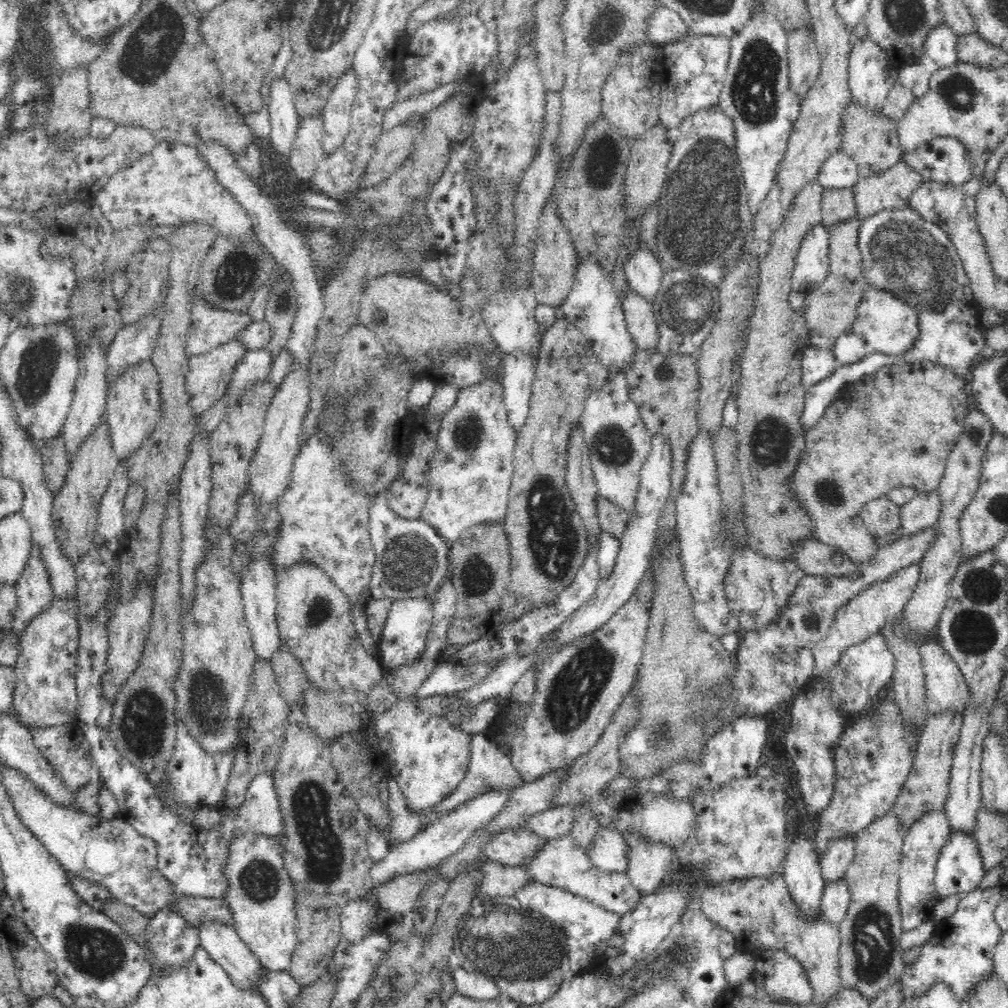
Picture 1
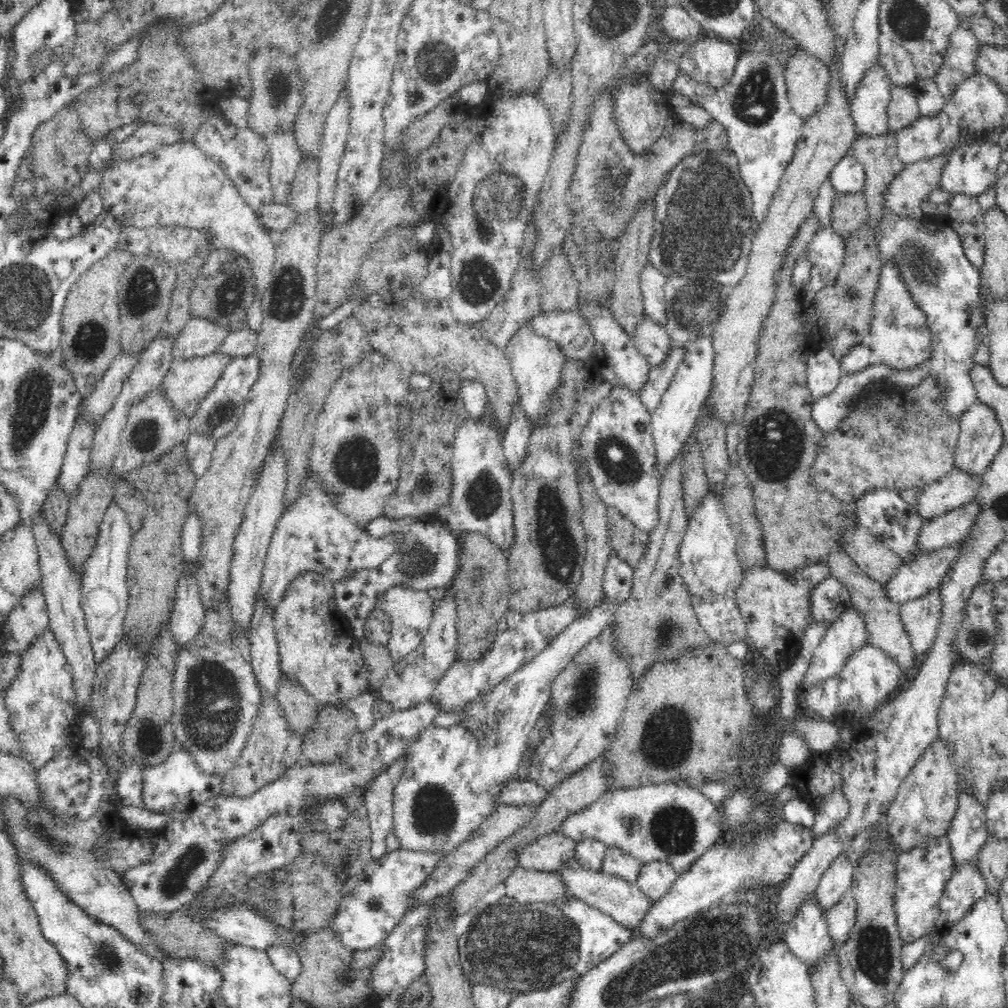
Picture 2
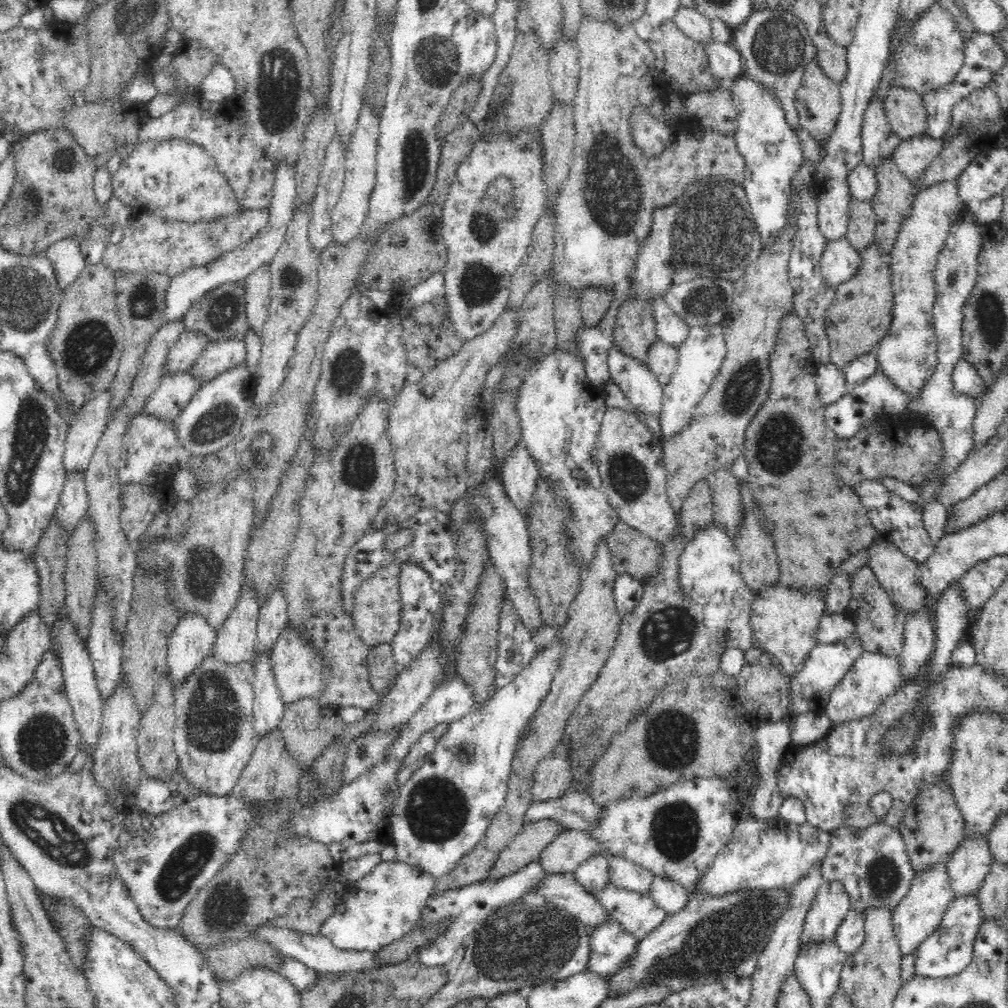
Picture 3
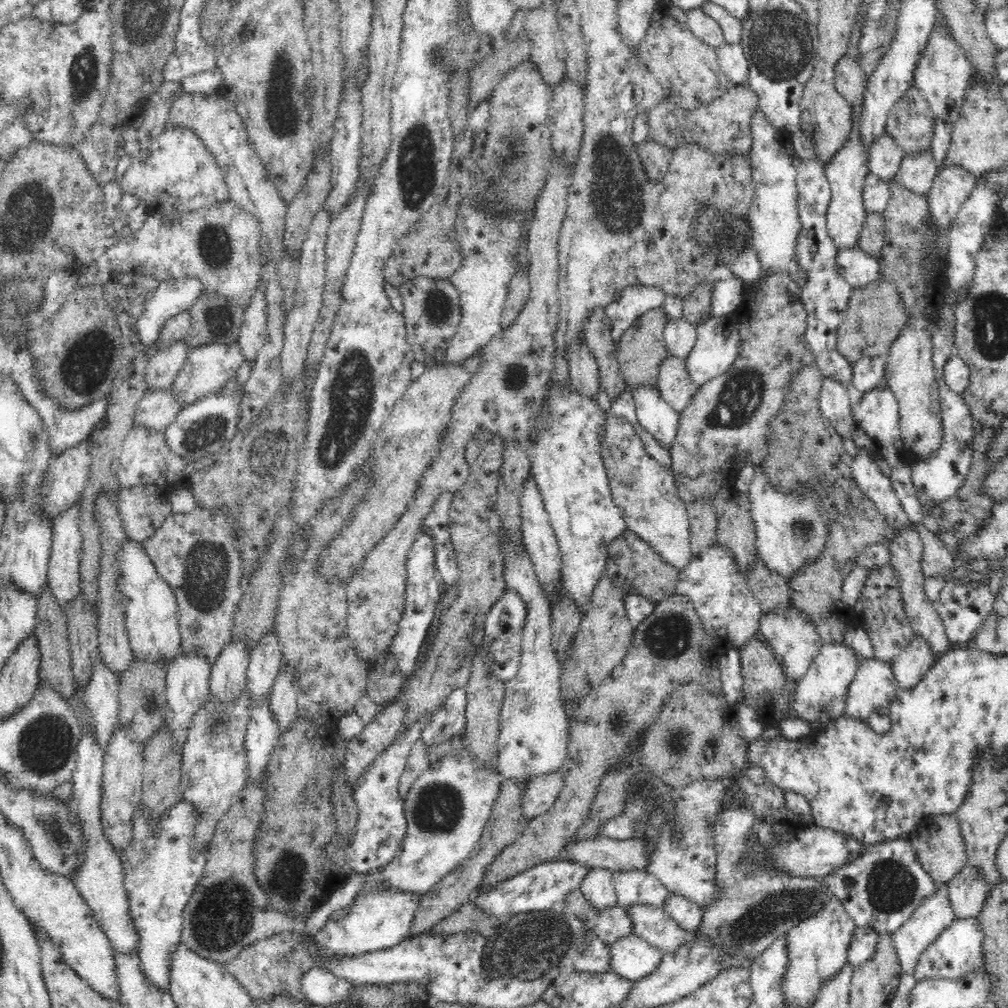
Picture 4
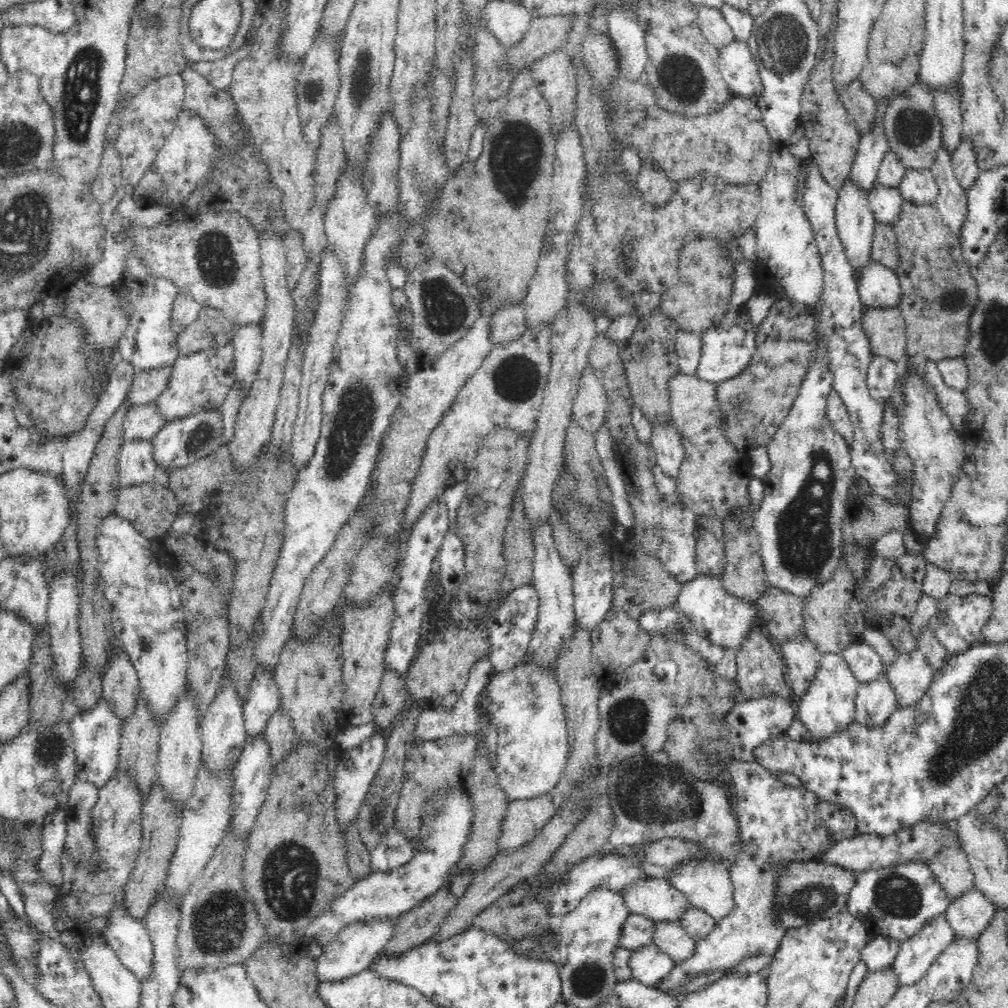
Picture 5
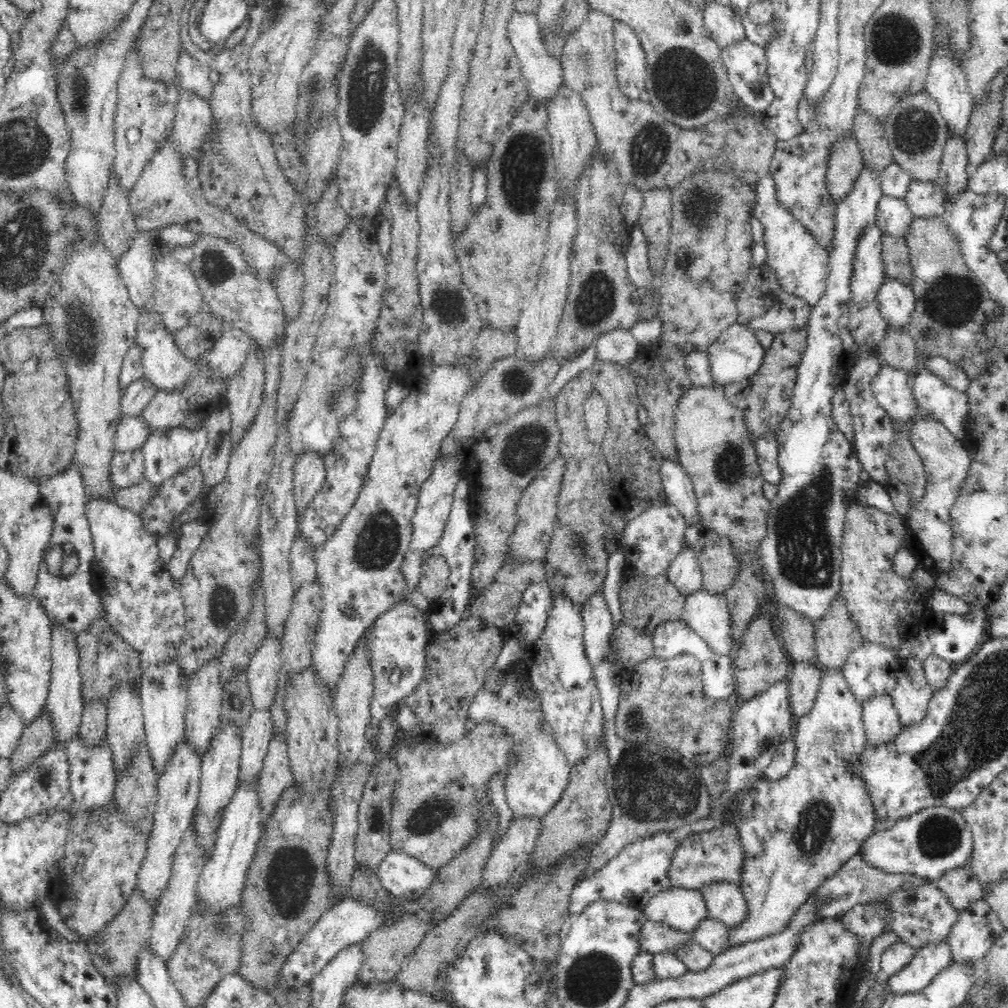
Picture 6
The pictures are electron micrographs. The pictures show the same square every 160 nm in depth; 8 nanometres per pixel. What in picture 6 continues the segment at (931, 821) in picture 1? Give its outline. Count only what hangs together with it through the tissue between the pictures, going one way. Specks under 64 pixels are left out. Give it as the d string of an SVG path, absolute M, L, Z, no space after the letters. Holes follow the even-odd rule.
M947 940L925 944L916 949L916 954L902 970L887 978L891 993L904 995L920 992L952 962L952 951Z

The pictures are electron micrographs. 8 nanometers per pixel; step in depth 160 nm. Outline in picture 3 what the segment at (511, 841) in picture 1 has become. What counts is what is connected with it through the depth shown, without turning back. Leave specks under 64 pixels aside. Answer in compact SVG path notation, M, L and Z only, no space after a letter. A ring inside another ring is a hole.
M564 829L542 850L537 862L547 872L574 872L590 856L608 856L601 842L594 840L584 831Z

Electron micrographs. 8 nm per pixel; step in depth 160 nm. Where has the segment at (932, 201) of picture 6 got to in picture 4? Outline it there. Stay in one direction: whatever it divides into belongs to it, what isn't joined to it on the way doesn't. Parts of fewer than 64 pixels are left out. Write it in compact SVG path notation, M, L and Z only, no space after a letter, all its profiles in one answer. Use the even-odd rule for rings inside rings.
M932 149L905 153L894 180L904 188L919 195L925 195L932 188L934 177L939 173L934 163Z

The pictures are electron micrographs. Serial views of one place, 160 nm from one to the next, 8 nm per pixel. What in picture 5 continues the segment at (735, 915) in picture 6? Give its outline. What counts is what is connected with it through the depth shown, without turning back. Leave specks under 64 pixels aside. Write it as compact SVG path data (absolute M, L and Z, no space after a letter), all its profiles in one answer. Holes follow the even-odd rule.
M694 858L690 862L680 864L675 868L667 879L674 888L677 888L691 902L692 907L704 910L714 920L720 920L730 914L734 908L733 892L734 887L731 881L729 868L723 861L699 860Z

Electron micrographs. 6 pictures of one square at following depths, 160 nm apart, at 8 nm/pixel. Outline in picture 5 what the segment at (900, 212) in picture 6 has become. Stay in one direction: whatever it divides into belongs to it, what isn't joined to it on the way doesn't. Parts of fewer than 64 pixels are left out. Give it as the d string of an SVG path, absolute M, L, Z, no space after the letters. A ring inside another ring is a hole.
M876 182L869 194L869 207L875 219L884 224L893 224L902 210L903 196L897 188L888 188Z

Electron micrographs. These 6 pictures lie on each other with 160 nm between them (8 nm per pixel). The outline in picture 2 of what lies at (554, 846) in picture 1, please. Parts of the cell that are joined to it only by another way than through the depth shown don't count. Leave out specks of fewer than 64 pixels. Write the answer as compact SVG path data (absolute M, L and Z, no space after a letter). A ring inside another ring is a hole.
M575 857L570 858L566 866L562 866L557 872L560 873L569 894L600 909L630 930L637 927L649 911L652 900L640 890L637 883L632 884L616 875L605 875L601 870L585 868Z

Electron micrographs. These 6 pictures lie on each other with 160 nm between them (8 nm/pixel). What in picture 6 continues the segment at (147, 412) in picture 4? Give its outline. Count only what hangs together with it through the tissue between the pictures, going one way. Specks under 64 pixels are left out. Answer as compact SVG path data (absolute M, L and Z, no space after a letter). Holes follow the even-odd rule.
M126 416L120 419L114 436L114 448L118 452L142 449L151 430L141 416Z

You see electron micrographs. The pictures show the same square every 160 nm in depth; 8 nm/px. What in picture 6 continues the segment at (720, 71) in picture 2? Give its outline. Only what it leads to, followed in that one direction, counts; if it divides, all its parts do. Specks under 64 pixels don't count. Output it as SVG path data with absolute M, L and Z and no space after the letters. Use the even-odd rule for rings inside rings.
M745 39L738 44L732 44L721 49L721 57L739 103L745 105L752 112L764 114L775 97L768 80L768 61L765 47Z

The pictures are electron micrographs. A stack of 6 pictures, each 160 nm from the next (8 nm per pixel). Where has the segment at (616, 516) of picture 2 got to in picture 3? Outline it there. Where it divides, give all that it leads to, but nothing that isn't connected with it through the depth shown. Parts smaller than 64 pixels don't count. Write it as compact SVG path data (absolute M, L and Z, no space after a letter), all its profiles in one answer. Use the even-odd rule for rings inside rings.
M623 521L615 525L606 539L618 574L630 574L642 584L657 575L662 548L656 541Z

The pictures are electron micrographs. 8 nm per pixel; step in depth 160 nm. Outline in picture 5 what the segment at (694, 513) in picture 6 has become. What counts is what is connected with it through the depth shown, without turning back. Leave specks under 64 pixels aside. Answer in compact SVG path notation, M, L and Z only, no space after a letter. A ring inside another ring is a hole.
M664 424L656 428L652 426L652 433L650 445L657 454L657 468L675 481L685 455L680 433L674 428L674 424Z

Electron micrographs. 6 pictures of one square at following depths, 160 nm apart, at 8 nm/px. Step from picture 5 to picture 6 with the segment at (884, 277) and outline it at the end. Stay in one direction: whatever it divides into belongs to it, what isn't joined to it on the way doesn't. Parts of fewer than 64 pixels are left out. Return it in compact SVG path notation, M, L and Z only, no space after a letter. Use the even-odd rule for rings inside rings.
M886 276L878 291L878 307L890 327L906 330L916 308L916 296L911 286Z

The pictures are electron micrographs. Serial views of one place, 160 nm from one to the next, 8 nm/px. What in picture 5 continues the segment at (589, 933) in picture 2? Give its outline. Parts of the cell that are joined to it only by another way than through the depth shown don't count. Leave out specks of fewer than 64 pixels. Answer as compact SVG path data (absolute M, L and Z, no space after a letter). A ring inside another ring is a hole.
M654 943L633 949L629 960L631 978L648 986L656 986L672 970L675 961Z

